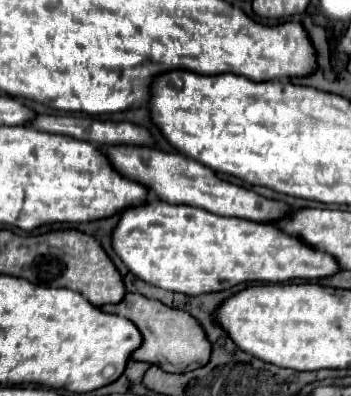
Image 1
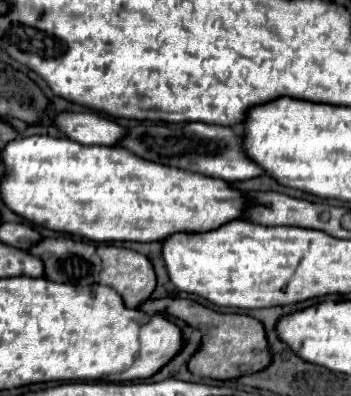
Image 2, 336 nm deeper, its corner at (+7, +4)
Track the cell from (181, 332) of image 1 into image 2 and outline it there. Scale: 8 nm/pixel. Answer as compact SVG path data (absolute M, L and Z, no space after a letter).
M150 299L140 309L148 315L170 313L202 331L202 349L190 359L188 365L192 373L198 373L202 377L212 377L212 379L238 379L242 375L258 373L272 363L272 353L270 353L264 325L262 321L250 315L218 313L192 299L160 299L160 301Z

